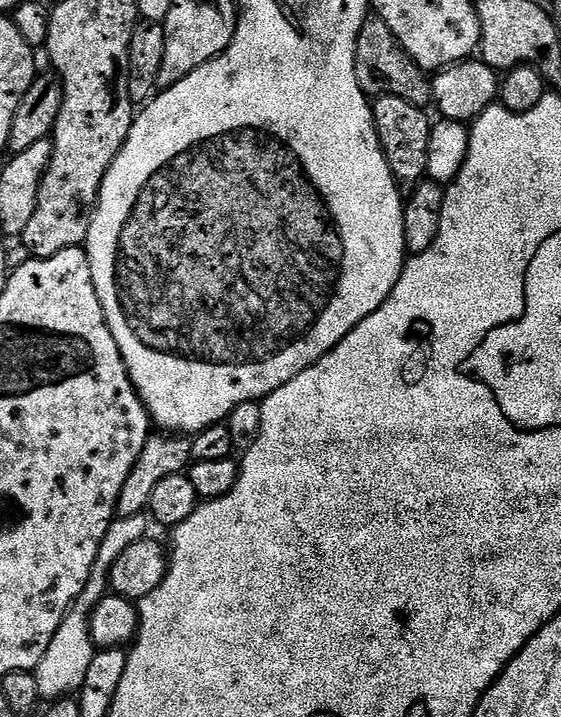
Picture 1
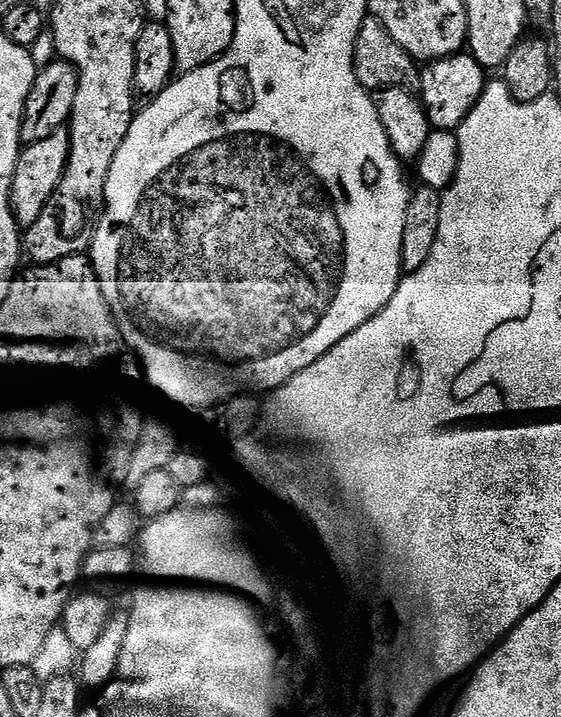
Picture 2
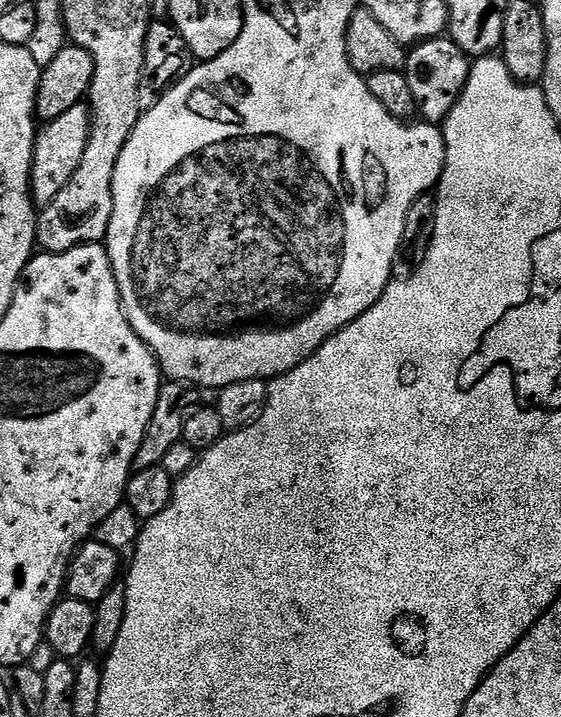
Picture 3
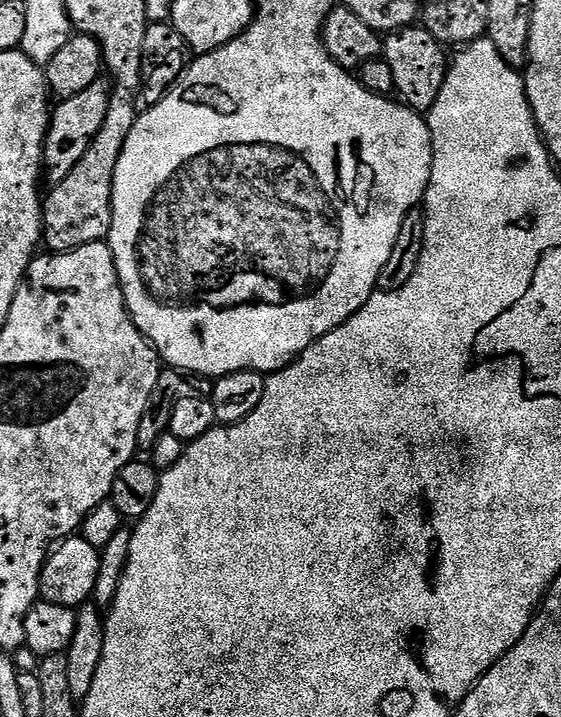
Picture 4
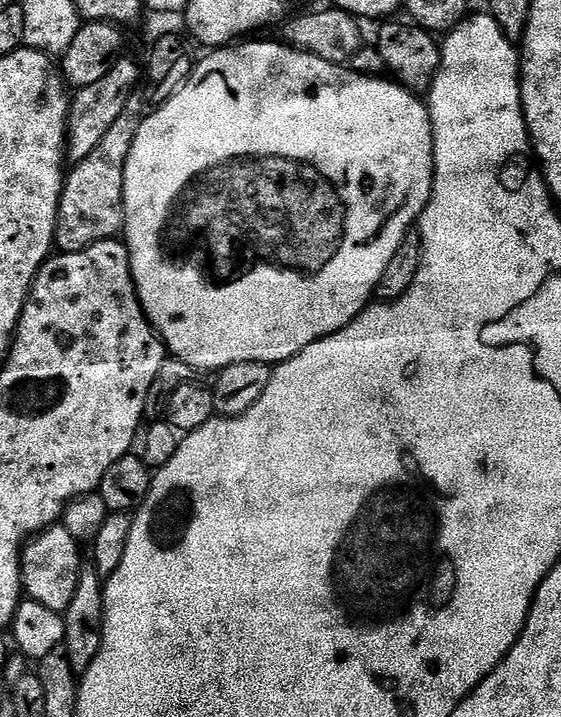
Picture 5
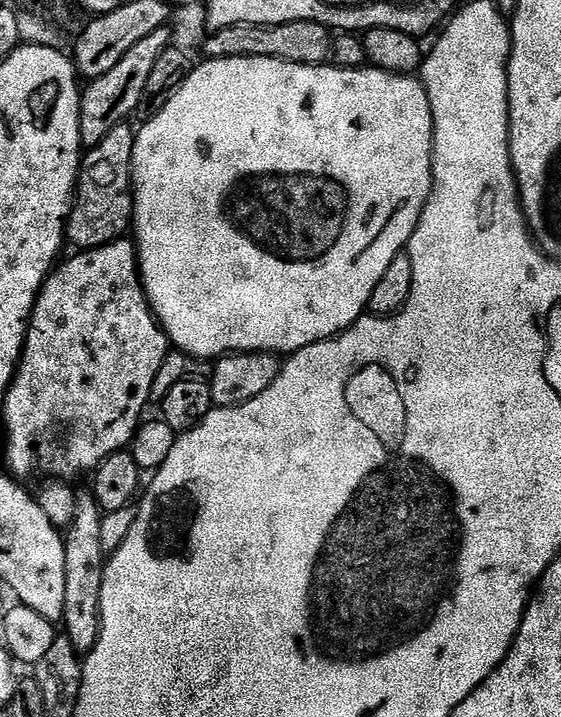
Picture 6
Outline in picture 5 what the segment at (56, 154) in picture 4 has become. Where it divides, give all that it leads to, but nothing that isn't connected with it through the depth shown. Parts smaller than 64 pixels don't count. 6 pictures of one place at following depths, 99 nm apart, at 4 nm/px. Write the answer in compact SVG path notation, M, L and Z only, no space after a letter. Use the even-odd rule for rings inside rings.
M117 59L106 74L106 78L79 89L71 97L68 105L66 156L73 165L82 163L90 154L90 150L94 150L94 146L98 146L98 142L102 142L106 130L110 130L110 126L114 126L115 120L118 119L118 114L122 114L126 102L133 99L135 92L132 91L135 90L136 83L142 80L142 68L141 65L139 68L134 61L124 59Z

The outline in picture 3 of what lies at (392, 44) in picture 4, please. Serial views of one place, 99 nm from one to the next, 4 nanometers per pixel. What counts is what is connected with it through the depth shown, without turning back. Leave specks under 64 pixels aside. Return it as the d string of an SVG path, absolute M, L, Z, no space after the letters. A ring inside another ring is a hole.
M447 35L423 40L415 45L407 53L402 71L406 82L410 82L410 94L414 94L419 119L437 126L443 125L450 110L460 101L471 69L470 57Z

